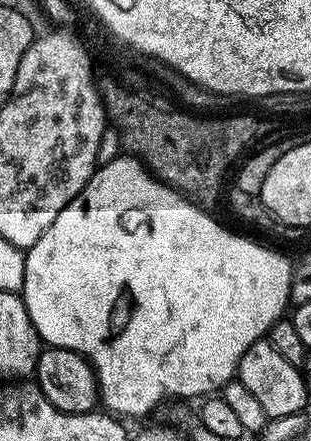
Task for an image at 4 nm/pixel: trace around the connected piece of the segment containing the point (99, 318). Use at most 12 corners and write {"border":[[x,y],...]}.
{"border":[[132,156],[25,251],[110,414],[211,397],[292,260]]}

